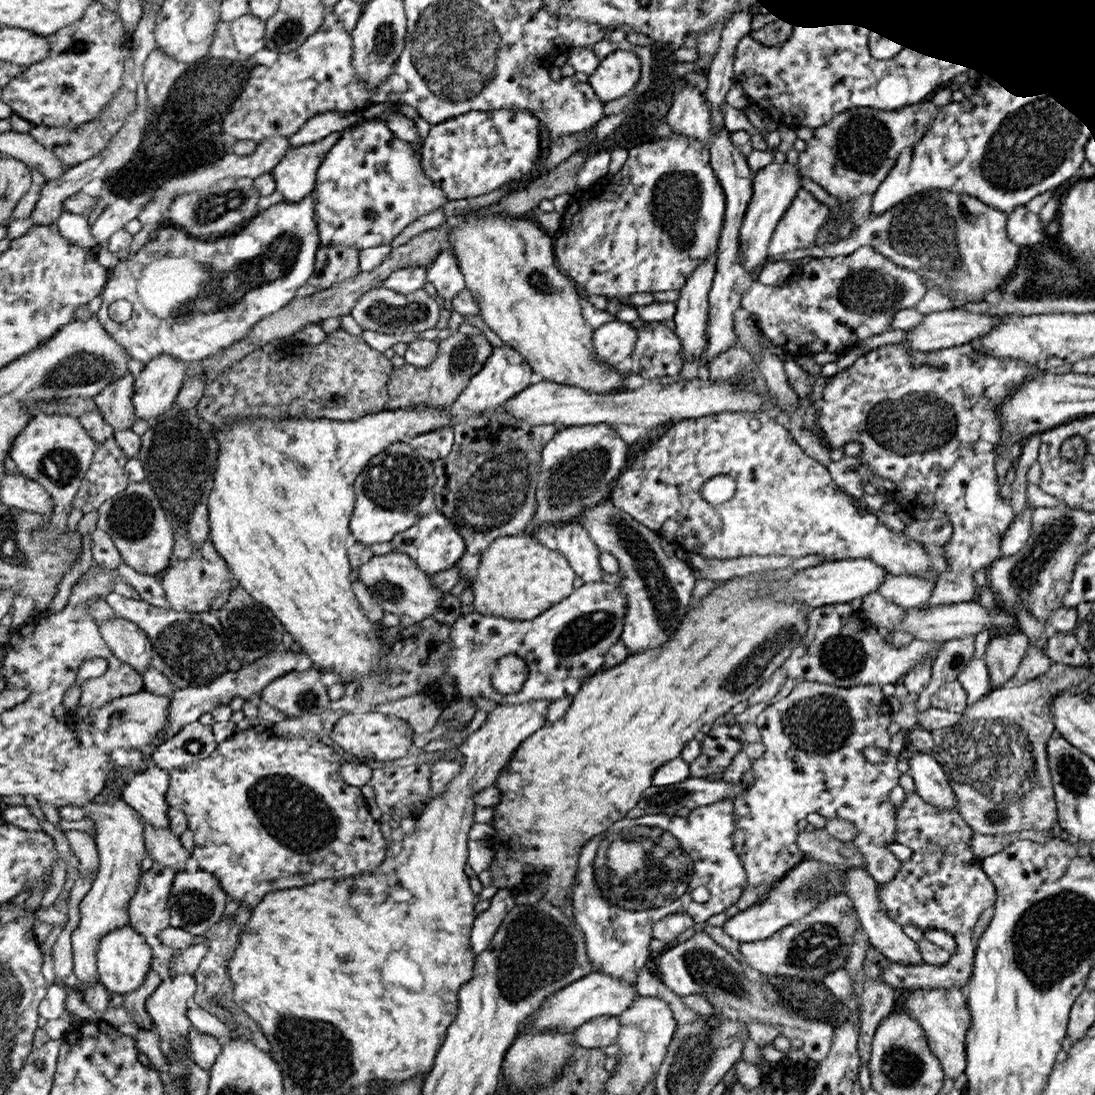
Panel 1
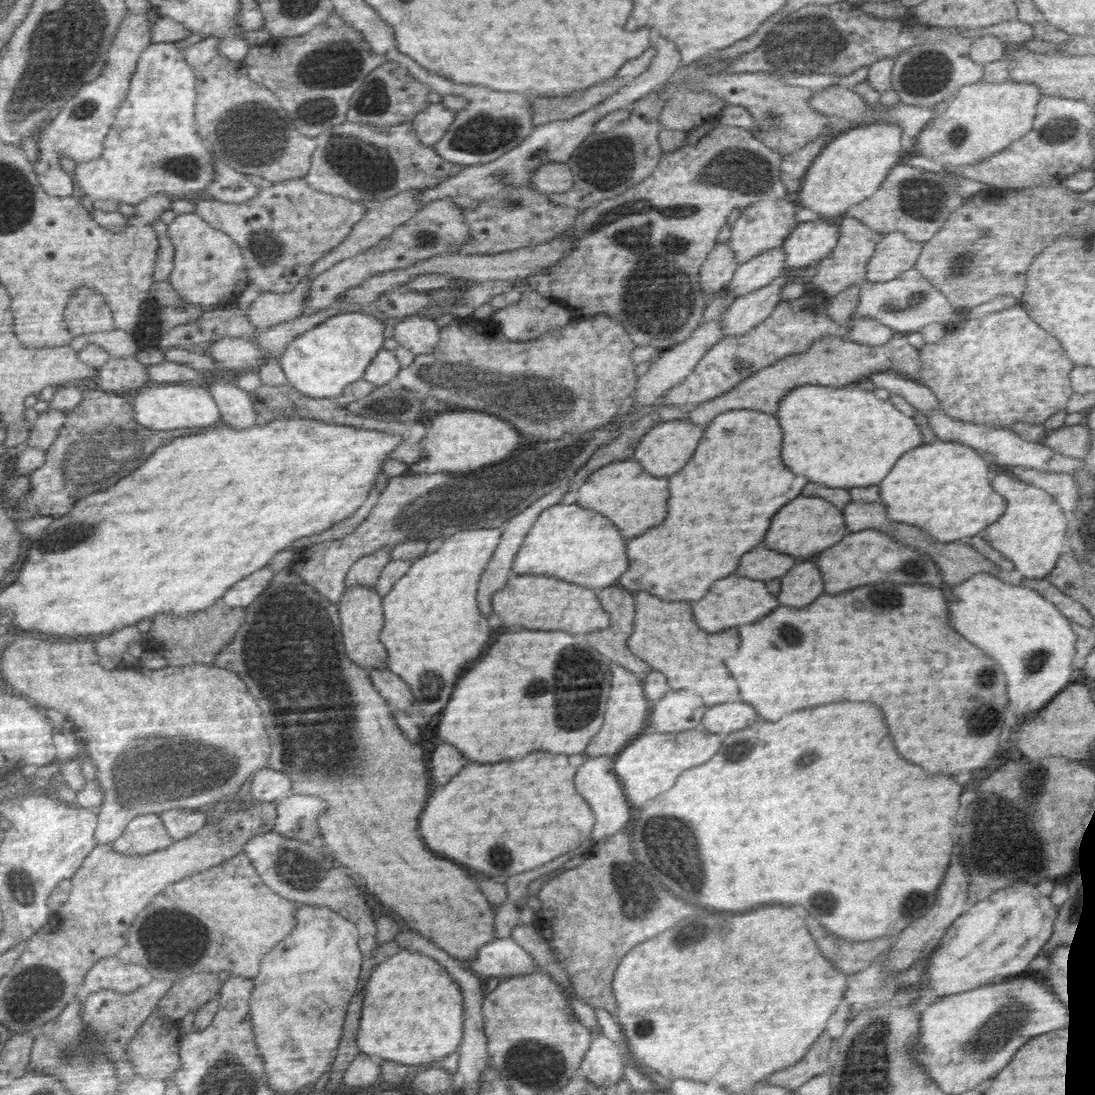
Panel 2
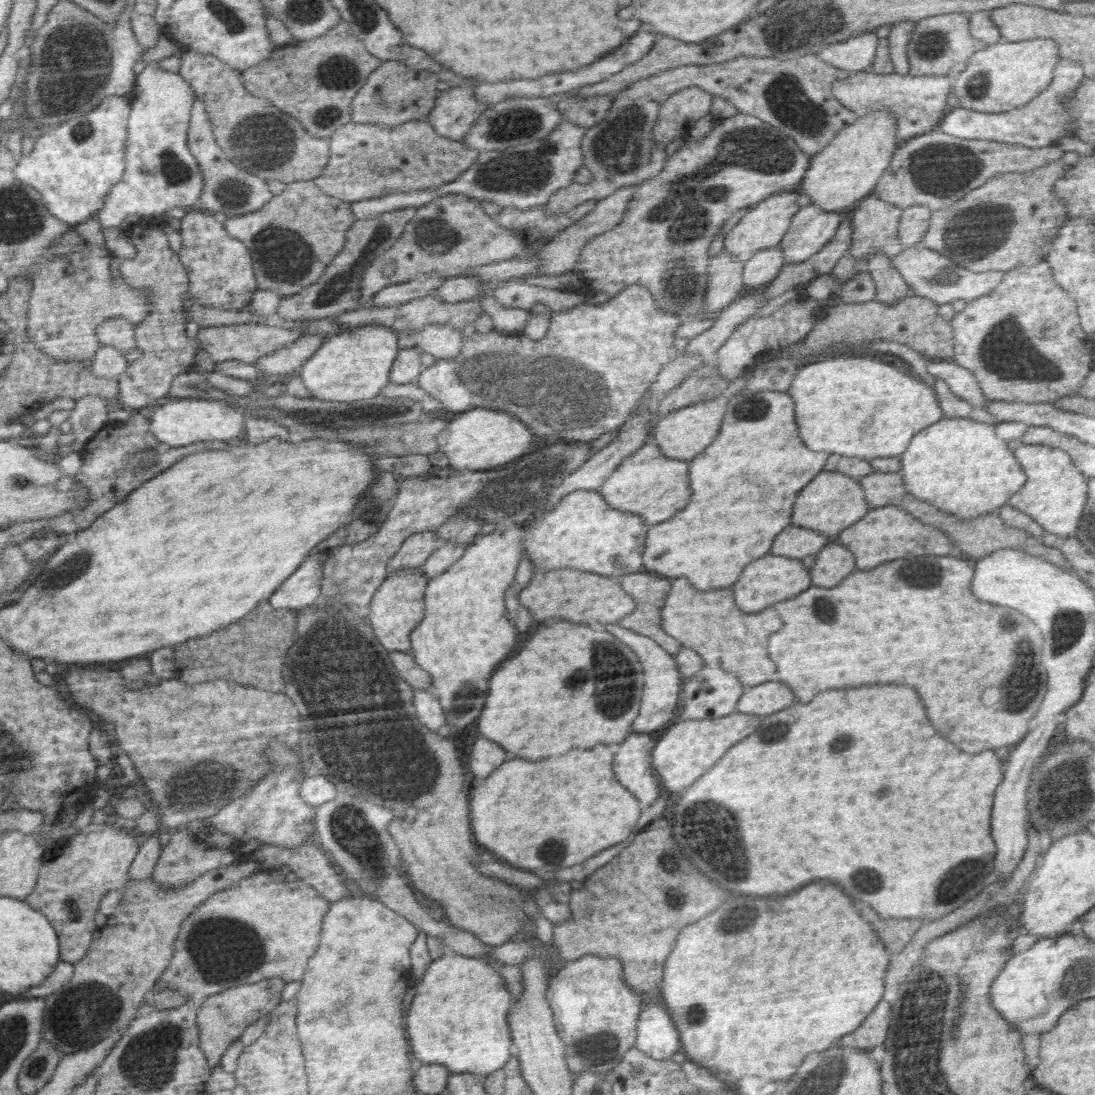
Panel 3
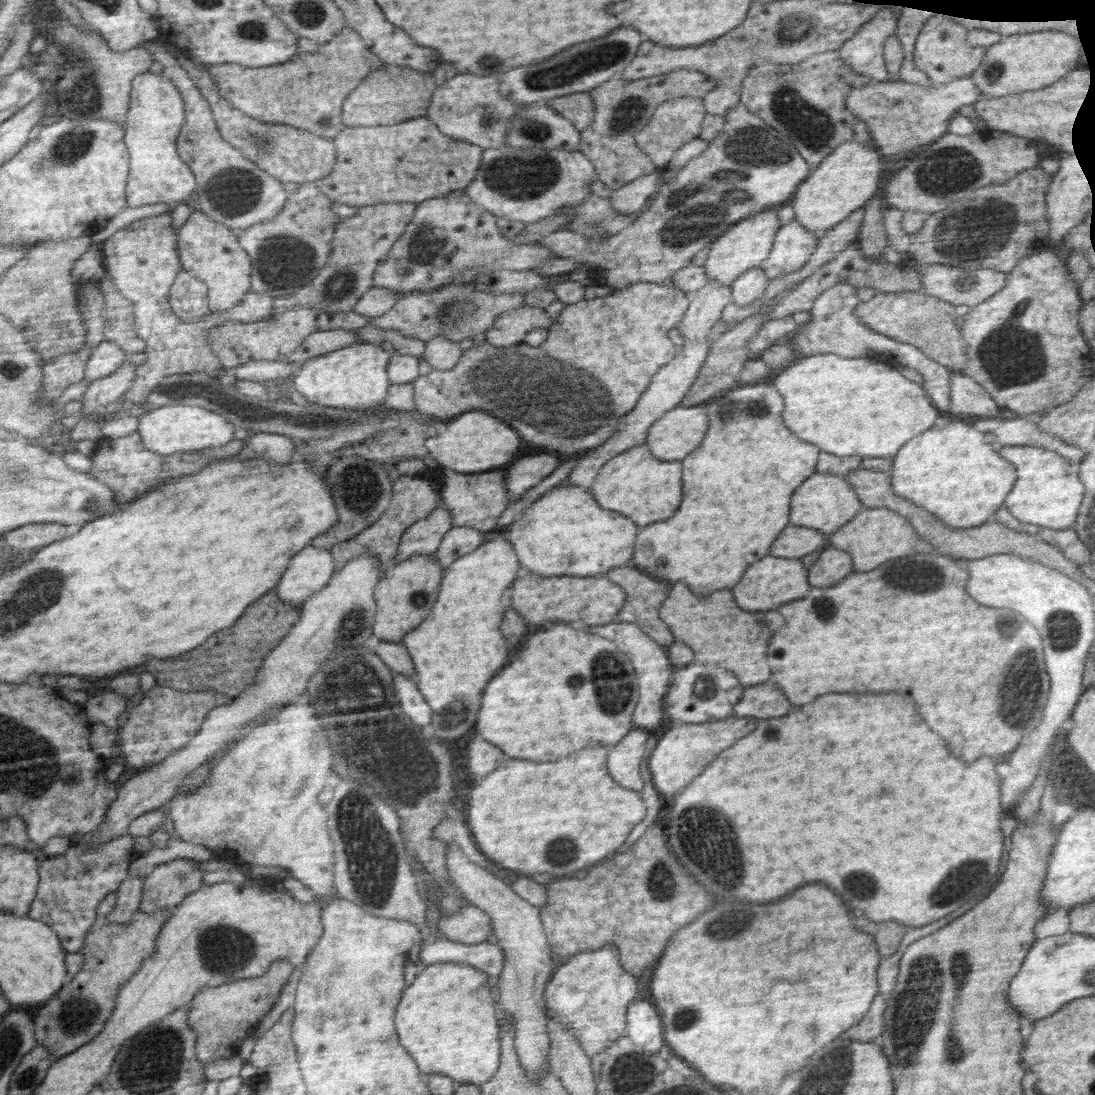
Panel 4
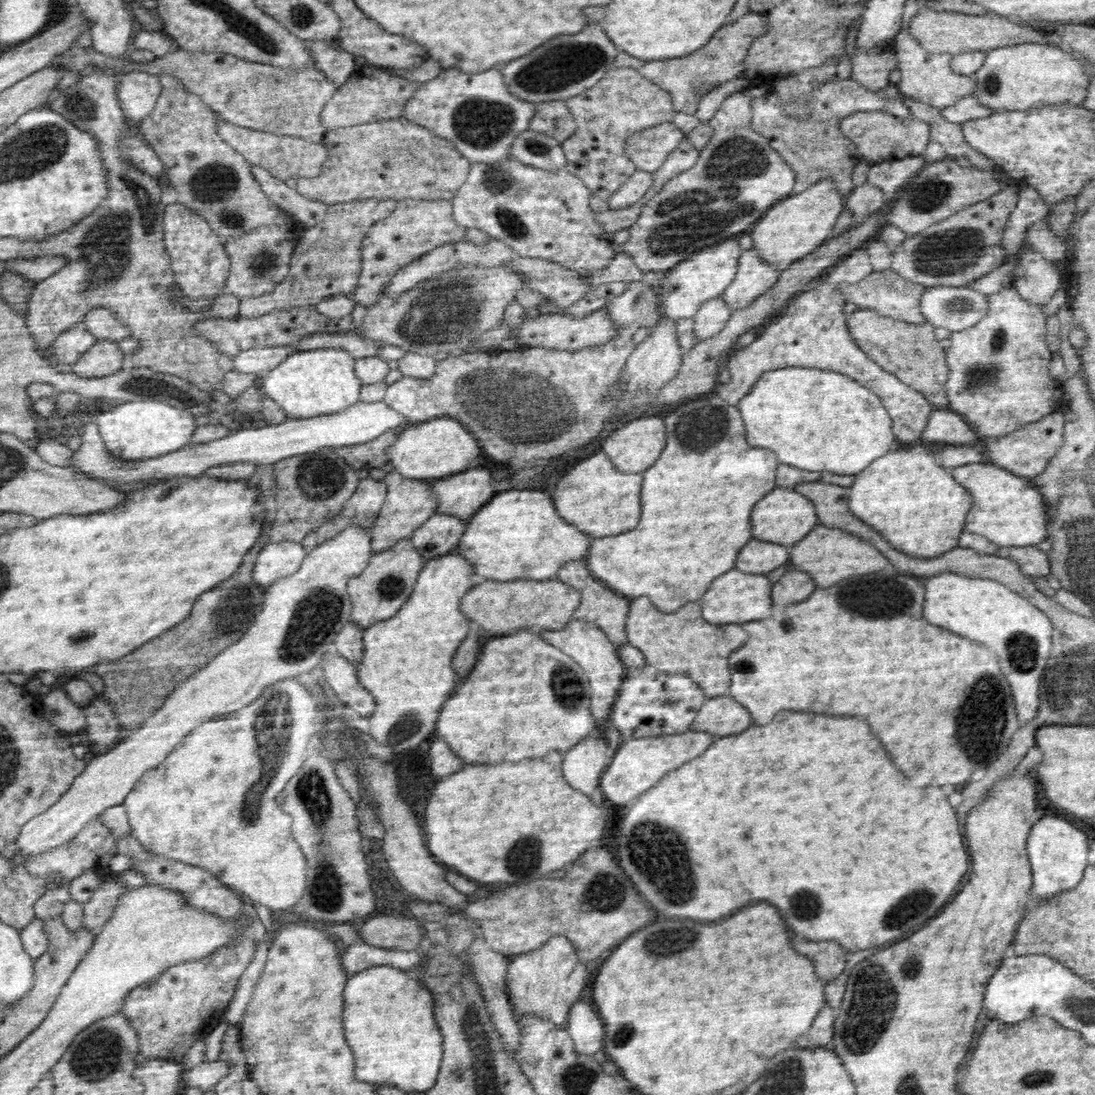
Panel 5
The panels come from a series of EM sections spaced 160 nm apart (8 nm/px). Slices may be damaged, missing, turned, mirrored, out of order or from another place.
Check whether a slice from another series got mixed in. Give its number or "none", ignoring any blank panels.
1

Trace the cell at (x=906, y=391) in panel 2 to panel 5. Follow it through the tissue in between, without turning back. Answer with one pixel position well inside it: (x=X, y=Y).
(x=945, y=427)

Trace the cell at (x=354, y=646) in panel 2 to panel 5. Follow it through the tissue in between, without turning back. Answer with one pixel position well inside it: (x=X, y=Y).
(x=377, y=596)

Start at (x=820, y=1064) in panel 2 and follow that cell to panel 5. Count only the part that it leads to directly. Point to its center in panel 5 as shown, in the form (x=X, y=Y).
(x=821, y=1034)

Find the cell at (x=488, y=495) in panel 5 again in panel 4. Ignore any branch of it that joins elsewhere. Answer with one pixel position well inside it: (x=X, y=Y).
(x=476, y=500)

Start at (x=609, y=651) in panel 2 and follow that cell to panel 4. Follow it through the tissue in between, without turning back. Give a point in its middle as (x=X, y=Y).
(x=645, y=594)

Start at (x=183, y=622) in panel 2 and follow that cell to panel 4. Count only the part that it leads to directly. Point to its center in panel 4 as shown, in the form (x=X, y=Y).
(x=228, y=662)

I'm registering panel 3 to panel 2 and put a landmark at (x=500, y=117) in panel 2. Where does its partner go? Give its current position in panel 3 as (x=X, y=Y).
(x=510, y=109)

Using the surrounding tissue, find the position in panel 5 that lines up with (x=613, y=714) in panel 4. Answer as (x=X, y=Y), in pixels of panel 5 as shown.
(x=573, y=721)

